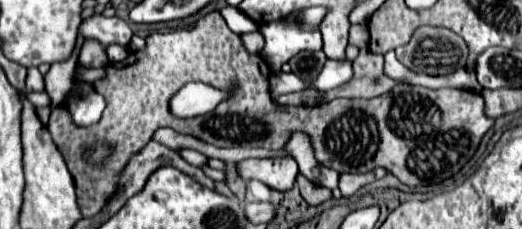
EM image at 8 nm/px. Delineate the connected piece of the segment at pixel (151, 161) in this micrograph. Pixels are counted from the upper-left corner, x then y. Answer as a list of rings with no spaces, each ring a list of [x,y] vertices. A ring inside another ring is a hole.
[[[150,141],[142,153],[134,155],[130,159],[130,163],[126,165],[122,177],[120,177],[120,185],[118,185],[118,193],[122,197],[132,197],[136,195],[138,191],[142,191],[142,187],[146,185],[148,177],[162,165],[174,165],[178,167],[182,173],[194,177],[200,185],[208,187],[208,189],[214,189],[214,181],[210,177],[206,177],[206,173],[198,167],[192,167],[188,165],[176,151],[156,143],[156,141]]]

